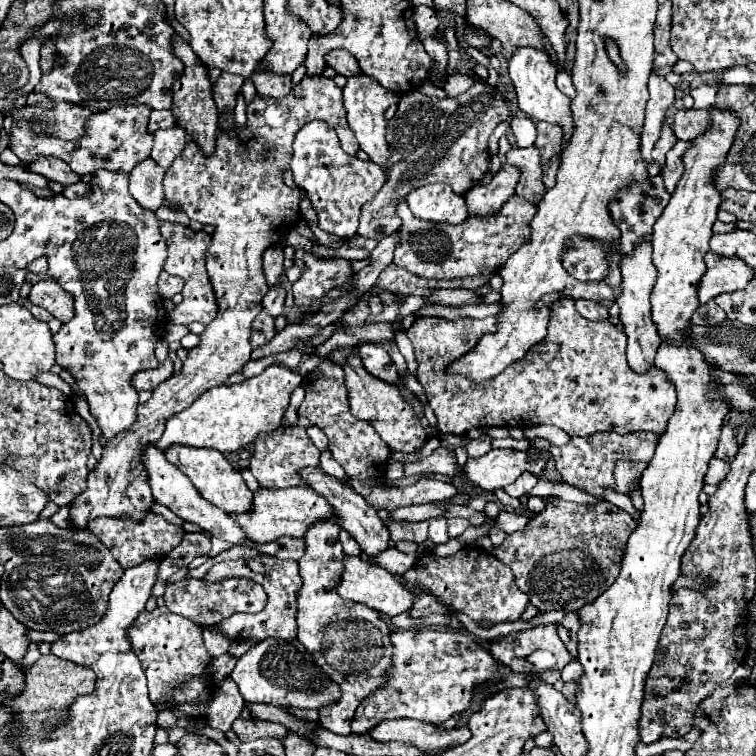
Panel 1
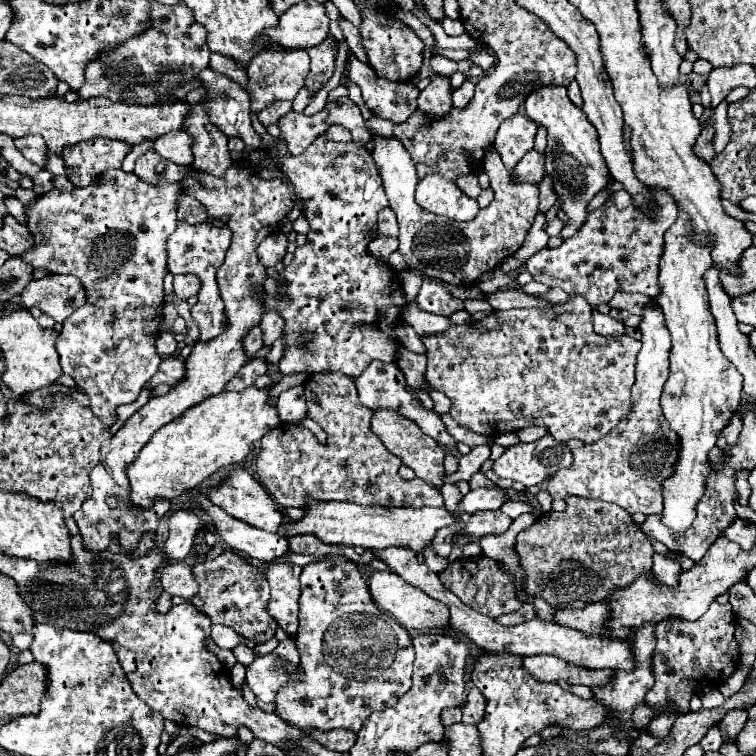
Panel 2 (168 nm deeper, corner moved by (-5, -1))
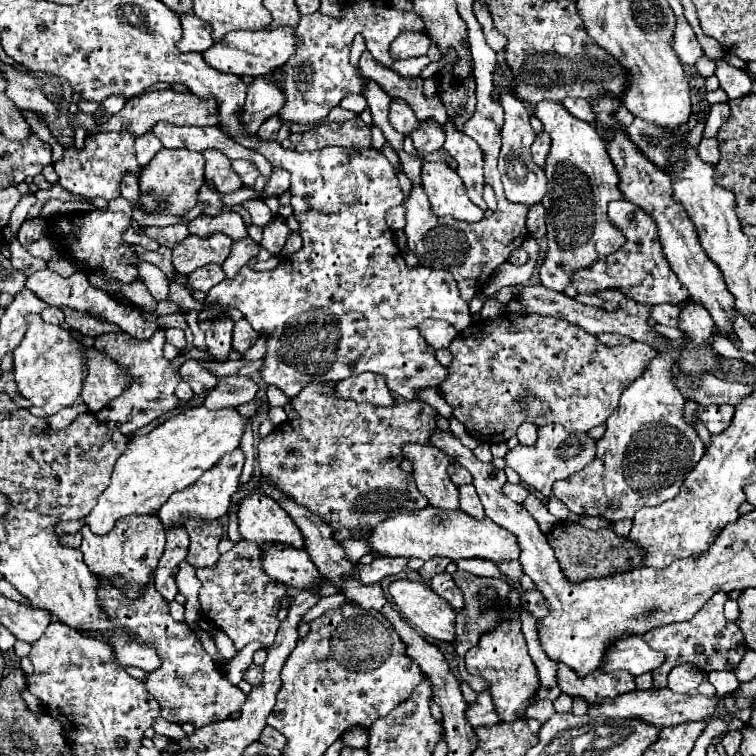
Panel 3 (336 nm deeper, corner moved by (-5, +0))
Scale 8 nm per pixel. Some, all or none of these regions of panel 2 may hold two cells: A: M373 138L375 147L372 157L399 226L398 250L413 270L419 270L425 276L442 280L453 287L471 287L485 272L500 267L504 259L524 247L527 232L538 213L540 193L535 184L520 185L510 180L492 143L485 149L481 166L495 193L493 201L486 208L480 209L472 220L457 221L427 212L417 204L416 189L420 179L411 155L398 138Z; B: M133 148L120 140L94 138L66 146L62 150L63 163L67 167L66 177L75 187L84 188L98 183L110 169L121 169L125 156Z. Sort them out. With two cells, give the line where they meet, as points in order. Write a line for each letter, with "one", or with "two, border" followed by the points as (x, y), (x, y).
A: one
B: one

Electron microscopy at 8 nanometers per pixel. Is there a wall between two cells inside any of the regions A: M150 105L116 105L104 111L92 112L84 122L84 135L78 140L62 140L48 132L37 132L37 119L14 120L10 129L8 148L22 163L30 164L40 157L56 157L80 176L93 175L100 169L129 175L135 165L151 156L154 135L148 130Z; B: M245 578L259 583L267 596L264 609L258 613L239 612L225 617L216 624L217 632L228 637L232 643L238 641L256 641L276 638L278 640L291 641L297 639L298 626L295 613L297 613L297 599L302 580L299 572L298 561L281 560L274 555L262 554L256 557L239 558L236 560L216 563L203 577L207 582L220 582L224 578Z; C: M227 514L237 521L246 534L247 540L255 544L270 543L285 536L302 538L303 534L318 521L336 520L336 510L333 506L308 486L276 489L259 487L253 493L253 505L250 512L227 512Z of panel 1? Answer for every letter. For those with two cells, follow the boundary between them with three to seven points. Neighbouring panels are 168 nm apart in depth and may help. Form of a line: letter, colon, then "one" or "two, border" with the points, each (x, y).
A: one
B: one
C: one

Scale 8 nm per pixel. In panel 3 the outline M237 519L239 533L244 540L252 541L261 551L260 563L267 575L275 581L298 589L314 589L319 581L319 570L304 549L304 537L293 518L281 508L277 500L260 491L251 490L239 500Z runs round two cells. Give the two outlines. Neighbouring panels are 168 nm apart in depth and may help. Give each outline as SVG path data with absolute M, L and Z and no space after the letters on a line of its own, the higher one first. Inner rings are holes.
M251 490L239 500L237 519L244 540L260 545L284 543L304 548L304 537L277 500Z
M284 543L260 545L260 563L267 575L275 581L298 589L314 589L319 581L319 570L304 548Z

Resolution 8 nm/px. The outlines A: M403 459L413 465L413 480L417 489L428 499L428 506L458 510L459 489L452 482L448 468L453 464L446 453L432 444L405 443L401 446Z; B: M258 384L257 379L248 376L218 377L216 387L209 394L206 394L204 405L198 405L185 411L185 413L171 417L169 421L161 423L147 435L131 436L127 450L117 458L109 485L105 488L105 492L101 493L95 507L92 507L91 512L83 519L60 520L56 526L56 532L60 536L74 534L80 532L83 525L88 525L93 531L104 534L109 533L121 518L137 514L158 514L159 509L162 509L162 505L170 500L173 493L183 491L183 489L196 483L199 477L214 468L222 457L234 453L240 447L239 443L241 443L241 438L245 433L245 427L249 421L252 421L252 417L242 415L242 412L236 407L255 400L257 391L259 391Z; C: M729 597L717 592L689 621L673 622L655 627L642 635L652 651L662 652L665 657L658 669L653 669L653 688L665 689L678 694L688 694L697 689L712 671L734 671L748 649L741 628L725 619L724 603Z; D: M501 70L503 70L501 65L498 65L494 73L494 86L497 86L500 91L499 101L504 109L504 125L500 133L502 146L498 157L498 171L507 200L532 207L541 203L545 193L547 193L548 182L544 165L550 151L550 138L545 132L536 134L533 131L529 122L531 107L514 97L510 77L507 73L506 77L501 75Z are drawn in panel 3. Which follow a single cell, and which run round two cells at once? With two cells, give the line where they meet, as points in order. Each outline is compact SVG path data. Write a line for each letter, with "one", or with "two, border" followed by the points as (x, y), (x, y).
A: one
B: two, border (204, 406), (211, 409), (232, 405), (235, 407)
C: two, border (706, 674), (692, 664), (678, 664), (667, 675), (667, 687)
D: two, border (537, 134), (529, 150), (531, 158), (543, 168)

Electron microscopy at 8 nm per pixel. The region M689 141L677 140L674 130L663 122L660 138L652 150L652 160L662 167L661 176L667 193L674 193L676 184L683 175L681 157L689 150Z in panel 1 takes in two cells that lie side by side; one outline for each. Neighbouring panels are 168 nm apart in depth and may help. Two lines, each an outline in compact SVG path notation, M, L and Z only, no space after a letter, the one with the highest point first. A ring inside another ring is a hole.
M663 122L660 138L652 150L652 160L659 163L662 168L665 168L667 154L670 152L670 149L674 147L676 141L677 137L673 128L670 127L667 122Z
M677 140L674 147L670 149L670 152L666 157L665 168L662 168L661 176L667 193L674 193L676 184L683 175L683 163L681 157L685 156L685 152L689 150L689 141Z

